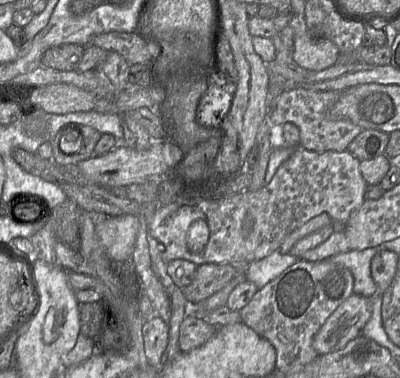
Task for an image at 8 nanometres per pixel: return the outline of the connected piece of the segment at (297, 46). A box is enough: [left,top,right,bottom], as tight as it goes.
[292,34,339,71]

